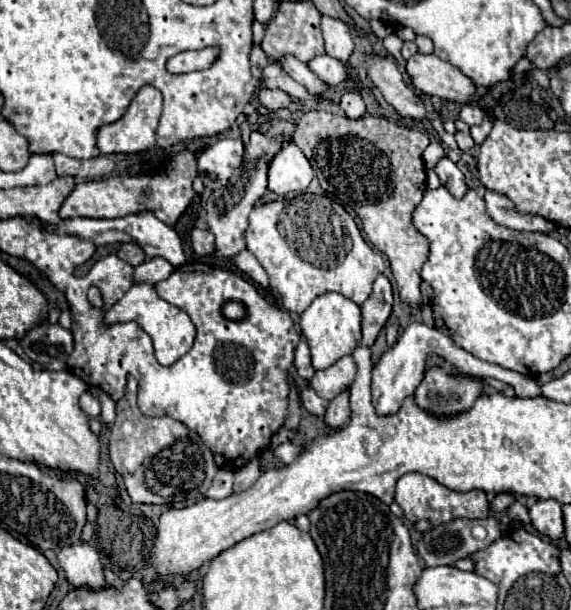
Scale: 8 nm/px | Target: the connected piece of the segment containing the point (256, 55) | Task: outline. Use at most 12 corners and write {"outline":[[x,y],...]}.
{"outline":[[255,44],[251,50],[251,74],[263,76],[269,64],[267,54]]}

